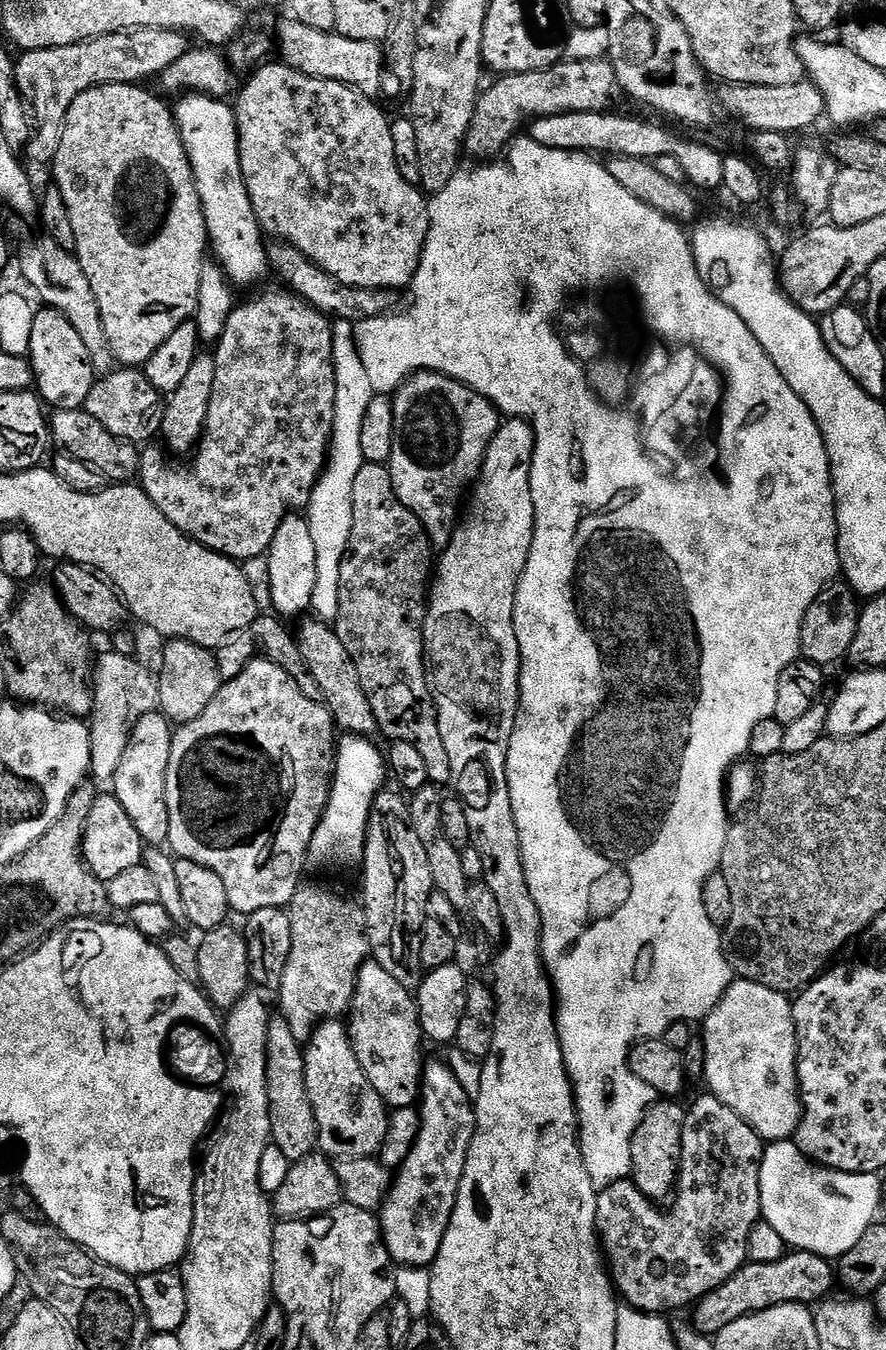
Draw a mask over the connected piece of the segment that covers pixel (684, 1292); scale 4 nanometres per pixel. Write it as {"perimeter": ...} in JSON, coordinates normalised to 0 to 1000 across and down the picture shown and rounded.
{"perimeter":[[[795,810],[791,815],[786,815],[775,821],[772,827],[772,836],[770,837],[770,861],[767,861],[767,873],[763,875],[761,888],[757,890],[758,896],[748,898],[748,894],[742,893],[737,890],[727,887],[725,881],[720,881],[712,873],[693,876],[687,880],[676,881],[673,887],[673,911],[675,918],[679,922],[681,930],[684,931],[685,939],[688,940],[692,952],[702,961],[703,965],[711,969],[718,969],[722,972],[755,973],[763,972],[766,969],[775,970],[784,967],[797,959],[801,959],[807,954],[814,954],[828,944],[833,944],[840,936],[845,936],[844,921],[851,908],[859,906],[860,887],[858,887],[858,864],[862,857],[863,845],[859,844],[857,840],[850,837],[824,819],[819,819],[809,812]]]}

